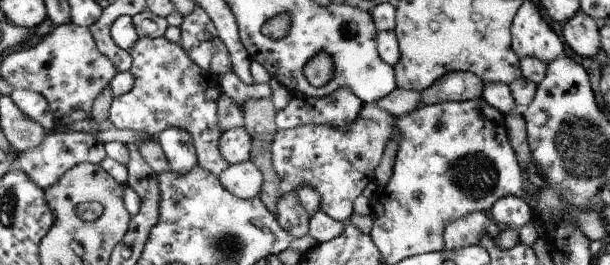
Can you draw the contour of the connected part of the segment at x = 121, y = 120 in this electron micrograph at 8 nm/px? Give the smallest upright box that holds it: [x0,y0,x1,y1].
[108,36,229,176]

